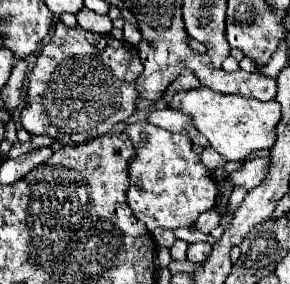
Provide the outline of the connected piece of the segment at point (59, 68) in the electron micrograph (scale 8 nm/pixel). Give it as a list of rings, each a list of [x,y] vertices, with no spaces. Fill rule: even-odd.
[[[56,20],[52,38],[42,46],[36,66],[32,68],[28,76],[28,98],[26,106],[20,112],[22,126],[32,134],[46,134],[60,142],[76,142],[84,144],[90,138],[102,136],[112,130],[114,124],[124,122],[132,112],[134,104],[138,100],[136,90],[136,78],[142,74],[142,62],[138,56],[138,50],[134,50],[132,44],[116,38],[108,38],[108,46],[104,52],[94,50],[94,42],[98,40],[98,34],[92,34],[80,26],[66,26],[64,22]]]

